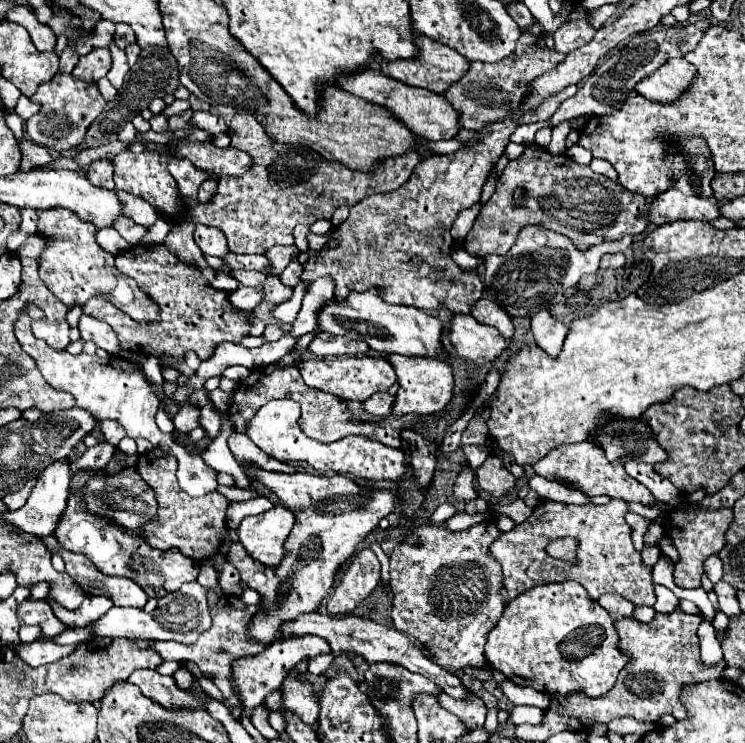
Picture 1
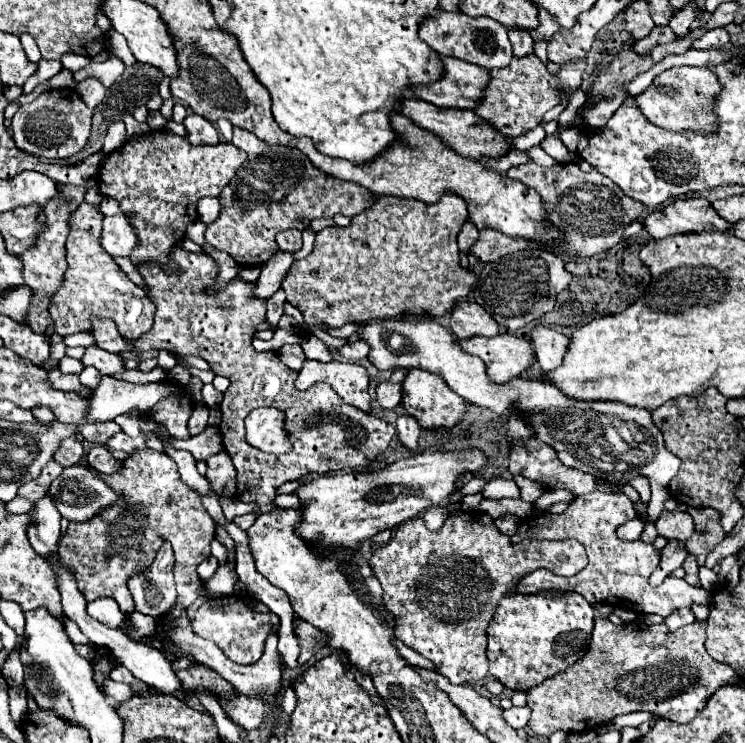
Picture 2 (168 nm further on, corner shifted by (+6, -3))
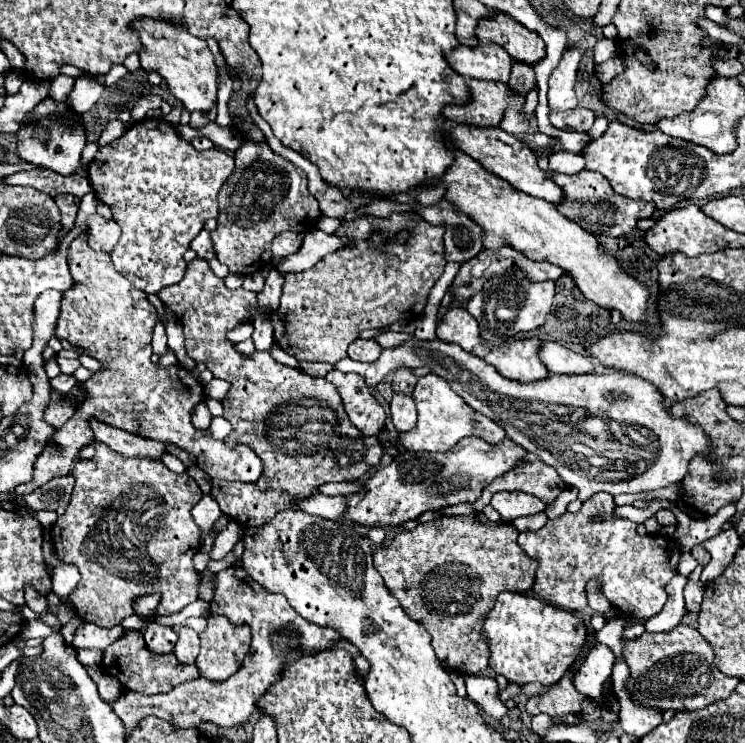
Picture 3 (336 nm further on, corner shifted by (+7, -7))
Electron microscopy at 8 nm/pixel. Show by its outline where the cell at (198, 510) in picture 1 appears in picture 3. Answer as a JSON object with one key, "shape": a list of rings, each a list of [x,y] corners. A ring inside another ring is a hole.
{"shape":[[[94,442],[94,448],[96,448],[96,456],[92,460],[78,460],[74,464],[72,476],[76,478],[76,486],[74,486],[74,492],[72,492],[70,506],[66,508],[66,512],[62,516],[58,516],[58,520],[52,526],[52,546],[54,546],[56,554],[58,554],[58,558],[64,564],[74,564],[80,570],[80,582],[78,582],[76,590],[70,592],[68,602],[76,608],[76,614],[84,622],[92,622],[92,624],[96,624],[100,628],[118,626],[124,618],[132,616],[134,614],[132,602],[136,598],[140,598],[140,596],[146,596],[146,594],[160,594],[160,602],[158,602],[158,608],[156,608],[156,616],[172,616],[176,612],[180,612],[182,608],[186,608],[190,602],[194,602],[196,600],[196,594],[198,594],[198,572],[192,566],[192,556],[198,552],[200,540],[198,540],[198,528],[196,528],[196,524],[194,524],[194,520],[190,516],[190,510],[202,498],[202,492],[200,492],[198,484],[194,482],[194,478],[190,478],[186,472],[184,474],[174,474],[162,462],[124,458],[124,456],[118,456],[118,452],[112,452],[110,448],[106,448],[106,444],[102,444],[102,442]],[[146,512],[152,512],[150,514],[152,518],[146,518],[144,516]]]}

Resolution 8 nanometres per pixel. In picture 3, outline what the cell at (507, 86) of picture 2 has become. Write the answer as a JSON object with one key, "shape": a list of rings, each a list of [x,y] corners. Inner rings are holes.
{"shape":[[[510,90],[510,108],[508,108],[500,128],[524,140],[524,136],[528,132],[528,120],[522,116],[522,106],[524,106],[524,98],[520,98],[518,94],[514,94]]]}

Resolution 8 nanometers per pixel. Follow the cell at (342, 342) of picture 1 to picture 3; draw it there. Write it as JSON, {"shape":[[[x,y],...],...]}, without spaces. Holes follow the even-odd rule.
{"shape":[[[358,338],[348,348],[348,356],[358,362],[374,362],[374,360],[378,360],[380,354],[382,354],[382,346],[374,338],[370,338],[370,340]]]}

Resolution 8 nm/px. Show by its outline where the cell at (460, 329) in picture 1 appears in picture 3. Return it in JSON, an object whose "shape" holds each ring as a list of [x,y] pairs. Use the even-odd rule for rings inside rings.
{"shape":[[[538,338],[514,340],[498,348],[492,348],[484,360],[492,364],[508,380],[538,382],[548,378],[548,370],[538,356],[540,346],[542,342]]]}

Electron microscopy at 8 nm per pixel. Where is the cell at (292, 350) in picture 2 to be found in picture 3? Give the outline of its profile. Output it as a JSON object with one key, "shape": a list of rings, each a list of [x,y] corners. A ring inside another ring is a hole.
{"shape":[[[300,362],[300,370],[304,370],[306,374],[312,374],[312,376],[326,376],[330,370],[334,370],[332,364],[324,364],[324,362]]]}

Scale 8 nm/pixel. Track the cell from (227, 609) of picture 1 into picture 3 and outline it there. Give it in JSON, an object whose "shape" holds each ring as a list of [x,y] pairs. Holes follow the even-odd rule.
{"shape":[[[210,614],[208,628],[200,634],[200,654],[194,664],[202,678],[222,682],[240,668],[248,648],[250,628],[234,626],[224,616]]]}

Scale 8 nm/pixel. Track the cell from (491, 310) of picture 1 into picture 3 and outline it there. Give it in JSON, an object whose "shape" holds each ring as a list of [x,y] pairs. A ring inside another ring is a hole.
{"shape":[[[460,306],[450,308],[442,316],[436,334],[442,342],[458,344],[466,352],[472,352],[472,348],[480,344],[480,340],[478,340],[478,322],[466,312],[466,308],[460,308]]]}

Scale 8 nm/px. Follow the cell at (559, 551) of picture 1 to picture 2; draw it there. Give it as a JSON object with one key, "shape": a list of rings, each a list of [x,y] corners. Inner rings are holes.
{"shape":[[[481,510],[459,512],[449,516],[445,526],[439,532],[427,530],[423,520],[403,522],[395,536],[381,544],[373,558],[371,570],[383,586],[383,604],[395,616],[395,636],[403,640],[409,648],[425,656],[435,664],[435,670],[449,678],[451,684],[477,682],[489,674],[487,660],[487,626],[497,610],[499,600],[513,590],[513,586],[527,574],[537,568],[547,568],[559,576],[575,576],[587,566],[587,554],[583,544],[577,540],[523,540],[511,544],[509,536],[501,534],[493,518]]]}

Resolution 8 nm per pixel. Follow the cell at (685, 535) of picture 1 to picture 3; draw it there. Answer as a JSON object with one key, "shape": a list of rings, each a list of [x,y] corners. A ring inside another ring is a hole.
{"shape":[[[688,582],[684,588],[684,602],[686,602],[686,610],[690,614],[700,614],[700,602],[702,602],[702,582]]]}

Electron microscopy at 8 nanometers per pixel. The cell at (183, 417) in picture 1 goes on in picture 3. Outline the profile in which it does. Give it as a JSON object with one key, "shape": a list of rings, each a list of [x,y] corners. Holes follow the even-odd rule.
{"shape":[[[80,236],[78,240],[74,240],[68,248],[68,266],[70,272],[74,276],[74,284],[70,290],[64,292],[62,298],[62,310],[60,310],[60,318],[58,318],[58,338],[68,340],[72,346],[82,348],[88,356],[96,358],[98,362],[102,362],[102,370],[94,372],[86,382],[80,384],[80,390],[86,394],[86,400],[80,402],[76,406],[74,416],[56,430],[56,434],[52,436],[52,442],[58,446],[50,448],[46,446],[38,460],[34,462],[34,476],[30,482],[20,484],[18,488],[14,488],[14,492],[18,496],[32,492],[34,488],[40,488],[42,484],[46,484],[48,480],[56,478],[56,476],[66,476],[72,472],[74,466],[74,458],[78,456],[78,450],[84,444],[90,444],[94,440],[94,432],[90,428],[90,418],[96,418],[108,426],[114,428],[122,428],[126,432],[138,434],[142,438],[150,438],[150,440],[158,440],[158,442],[170,442],[176,444],[178,448],[186,450],[188,454],[192,454],[196,458],[196,466],[200,470],[204,470],[210,478],[222,478],[222,480],[238,480],[238,482],[254,482],[258,480],[258,476],[262,474],[262,462],[260,458],[254,454],[254,450],[246,444],[236,444],[234,448],[226,446],[224,440],[216,440],[212,438],[210,430],[198,430],[192,426],[192,410],[194,406],[204,400],[204,388],[198,382],[198,378],[186,370],[184,366],[168,366],[168,368],[156,368],[156,364],[150,360],[152,358],[152,328],[158,320],[158,310],[150,304],[148,296],[144,292],[138,292],[138,288],[134,288],[134,284],[130,284],[128,278],[124,278],[120,272],[116,272],[116,268],[110,262],[110,256],[104,252],[94,252],[88,244],[86,244],[86,236]]]}

